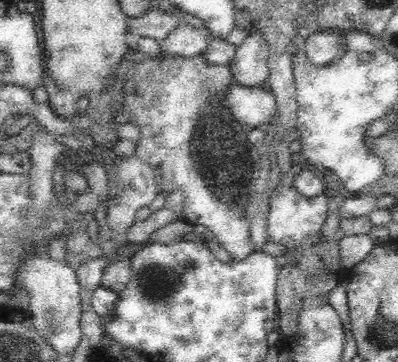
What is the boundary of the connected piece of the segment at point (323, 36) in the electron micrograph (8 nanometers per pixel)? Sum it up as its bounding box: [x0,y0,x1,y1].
[304,31,342,67]

